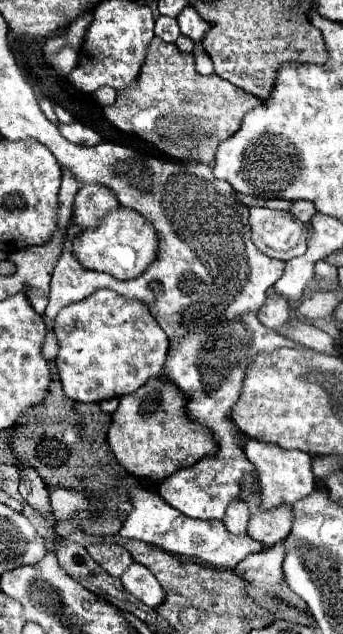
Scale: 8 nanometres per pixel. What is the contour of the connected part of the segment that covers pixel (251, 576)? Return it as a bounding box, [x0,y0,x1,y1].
[234,540,286,614]

